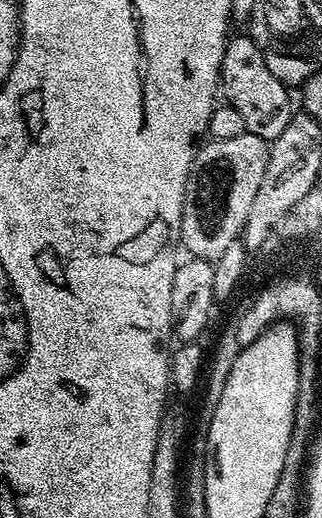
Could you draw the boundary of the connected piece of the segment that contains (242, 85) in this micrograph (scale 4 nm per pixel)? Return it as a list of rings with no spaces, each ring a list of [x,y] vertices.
[[[246,33],[228,37],[227,47],[219,69],[219,90],[225,97],[226,105],[237,108],[241,120],[245,120],[247,133],[261,136],[261,140],[271,143],[281,132],[285,132],[285,124],[293,117],[291,98],[288,87],[283,85],[273,72],[269,72],[269,64],[265,64],[265,56],[261,56],[261,48]]]

